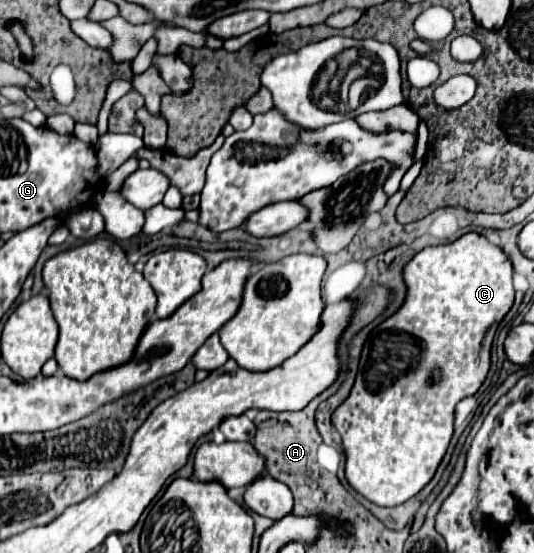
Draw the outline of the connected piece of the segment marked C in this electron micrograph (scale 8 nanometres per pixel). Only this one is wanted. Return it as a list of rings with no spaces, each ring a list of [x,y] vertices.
[[[468,232],[464,236],[460,236],[458,240],[450,242],[450,244],[440,244],[440,246],[426,246],[424,250],[420,250],[412,260],[408,260],[402,268],[402,278],[406,284],[406,298],[404,304],[390,316],[386,318],[380,326],[376,326],[366,342],[364,342],[364,350],[360,356],[360,368],[352,386],[350,396],[334,410],[332,414],[332,424],[334,428],[342,434],[342,448],[346,454],[346,480],[348,484],[362,494],[366,500],[378,504],[378,506],[396,506],[402,504],[406,500],[410,500],[414,494],[418,494],[434,476],[440,460],[446,454],[446,448],[450,444],[452,438],[452,424],[454,424],[454,406],[466,398],[478,392],[478,388],[482,386],[482,382],[486,380],[488,368],[490,368],[490,346],[492,346],[492,338],[494,338],[494,326],[500,324],[500,320],[506,316],[506,312],[512,308],[514,304],[514,288],[512,288],[512,264],[508,260],[508,256],[494,244],[490,244],[482,234],[476,232]]]

